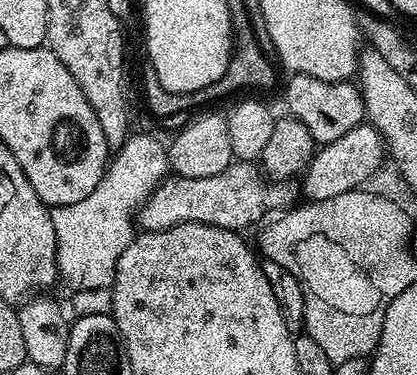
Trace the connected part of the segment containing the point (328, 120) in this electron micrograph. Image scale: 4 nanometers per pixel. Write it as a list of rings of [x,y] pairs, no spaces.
[[[293,73],[287,79],[288,86],[284,89],[287,112],[306,125],[306,131],[310,131],[317,146],[329,145],[334,143],[334,139],[342,139],[346,131],[365,120],[364,100],[352,81],[323,81],[301,73]]]

